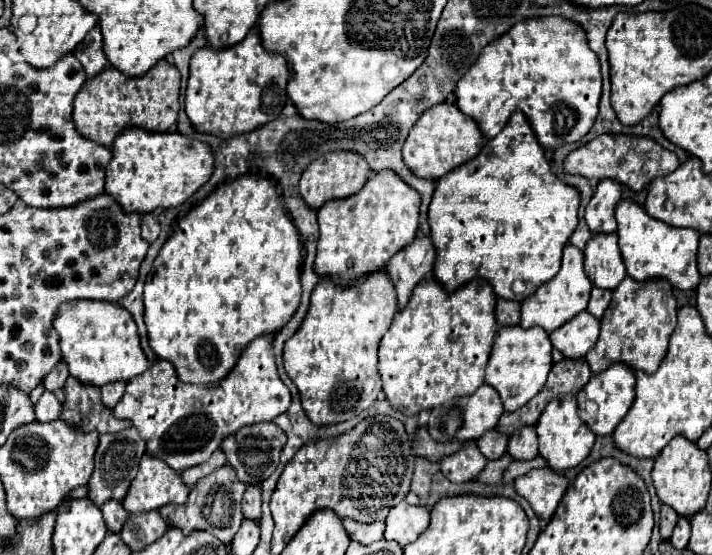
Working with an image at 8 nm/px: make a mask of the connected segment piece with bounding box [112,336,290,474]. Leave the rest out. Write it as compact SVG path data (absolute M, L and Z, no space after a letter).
M258 336L248 344L236 362L234 370L216 386L196 386L178 380L170 362L158 360L138 378L132 378L126 386L122 400L112 408L114 418L130 420L146 442L146 452L164 460L178 474L186 468L206 462L222 440L236 434L242 426L256 422L272 422L278 414L290 406L290 392L282 384L274 352L272 338Z

